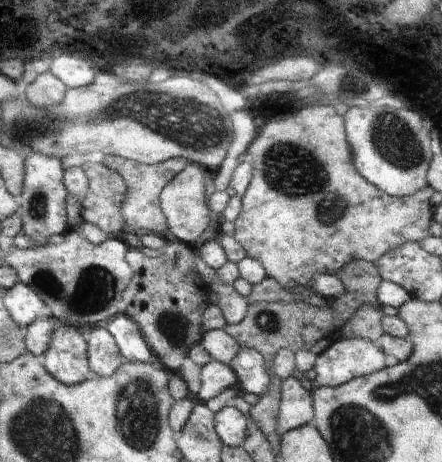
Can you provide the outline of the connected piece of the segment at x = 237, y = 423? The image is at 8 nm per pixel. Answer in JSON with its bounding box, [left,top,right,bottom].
[214,403,248,446]

